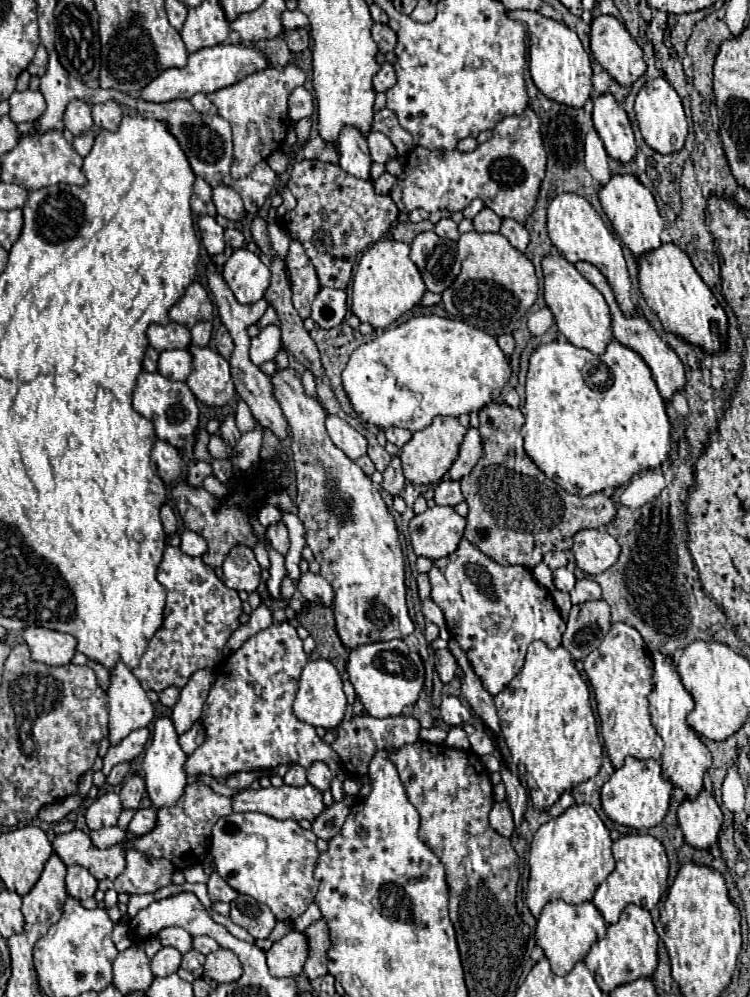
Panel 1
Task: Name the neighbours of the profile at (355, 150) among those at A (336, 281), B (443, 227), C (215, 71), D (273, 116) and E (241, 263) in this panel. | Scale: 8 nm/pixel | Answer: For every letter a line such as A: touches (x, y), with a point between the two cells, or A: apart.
A: touches (352, 174)
B: apart
C: apart
D: apart
E: apart

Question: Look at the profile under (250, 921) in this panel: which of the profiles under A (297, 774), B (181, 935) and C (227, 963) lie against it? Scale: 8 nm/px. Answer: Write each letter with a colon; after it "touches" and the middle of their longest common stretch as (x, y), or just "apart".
A: apart
B: apart
C: apart

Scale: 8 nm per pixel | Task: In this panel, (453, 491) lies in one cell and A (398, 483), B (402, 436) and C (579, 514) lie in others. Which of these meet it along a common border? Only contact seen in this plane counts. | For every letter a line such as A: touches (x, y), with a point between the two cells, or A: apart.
A: apart
B: apart
C: touches (462, 492)

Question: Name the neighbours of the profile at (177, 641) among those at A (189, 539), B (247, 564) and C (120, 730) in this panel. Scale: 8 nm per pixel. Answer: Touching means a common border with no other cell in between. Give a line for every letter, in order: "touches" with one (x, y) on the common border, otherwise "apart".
A: touches (188, 554)
B: touches (227, 586)
C: touches (138, 680)

